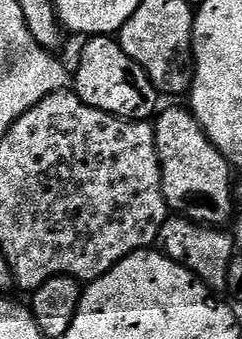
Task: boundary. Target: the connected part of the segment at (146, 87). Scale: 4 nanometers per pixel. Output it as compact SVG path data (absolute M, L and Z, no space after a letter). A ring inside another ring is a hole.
M96 35L83 43L86 44L78 55L78 68L75 66L72 71L74 94L80 97L80 101L84 101L84 105L115 115L117 119L149 120L159 110L160 92L152 85L148 73L144 73L144 69L140 69L140 65L136 65L128 53L124 53L117 38Z

